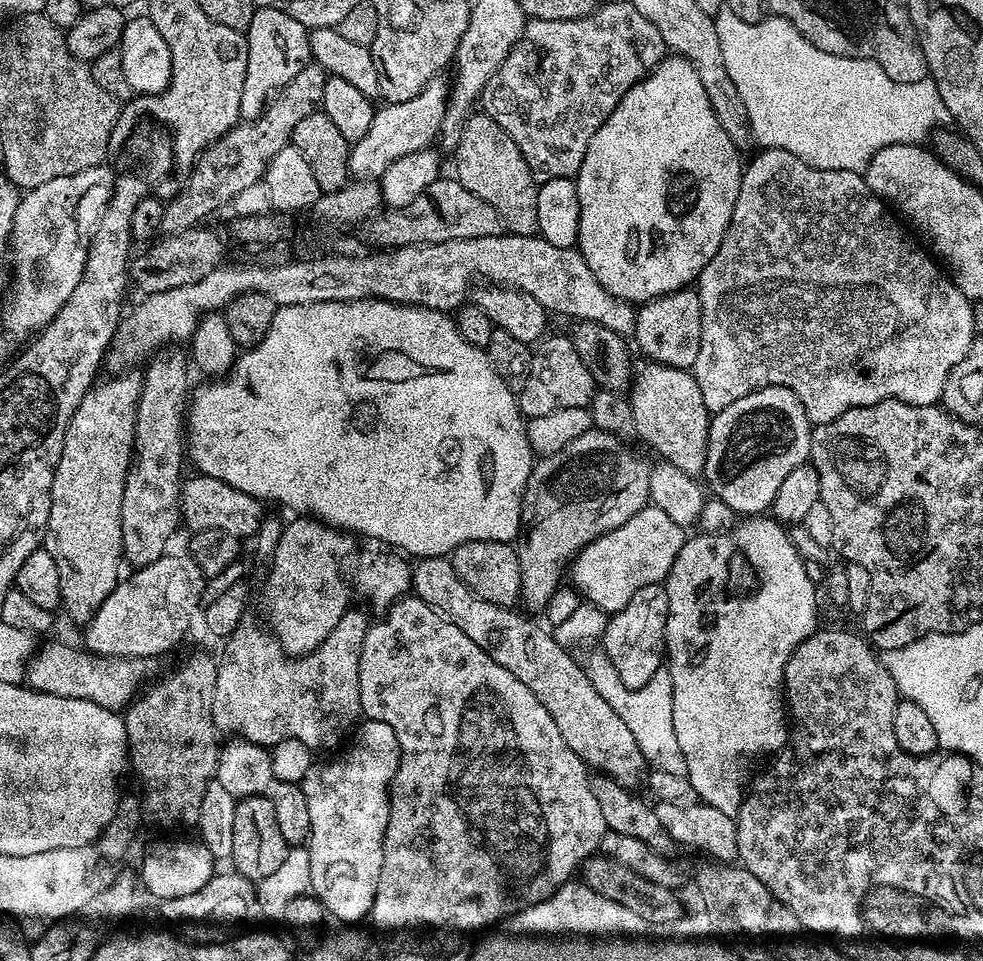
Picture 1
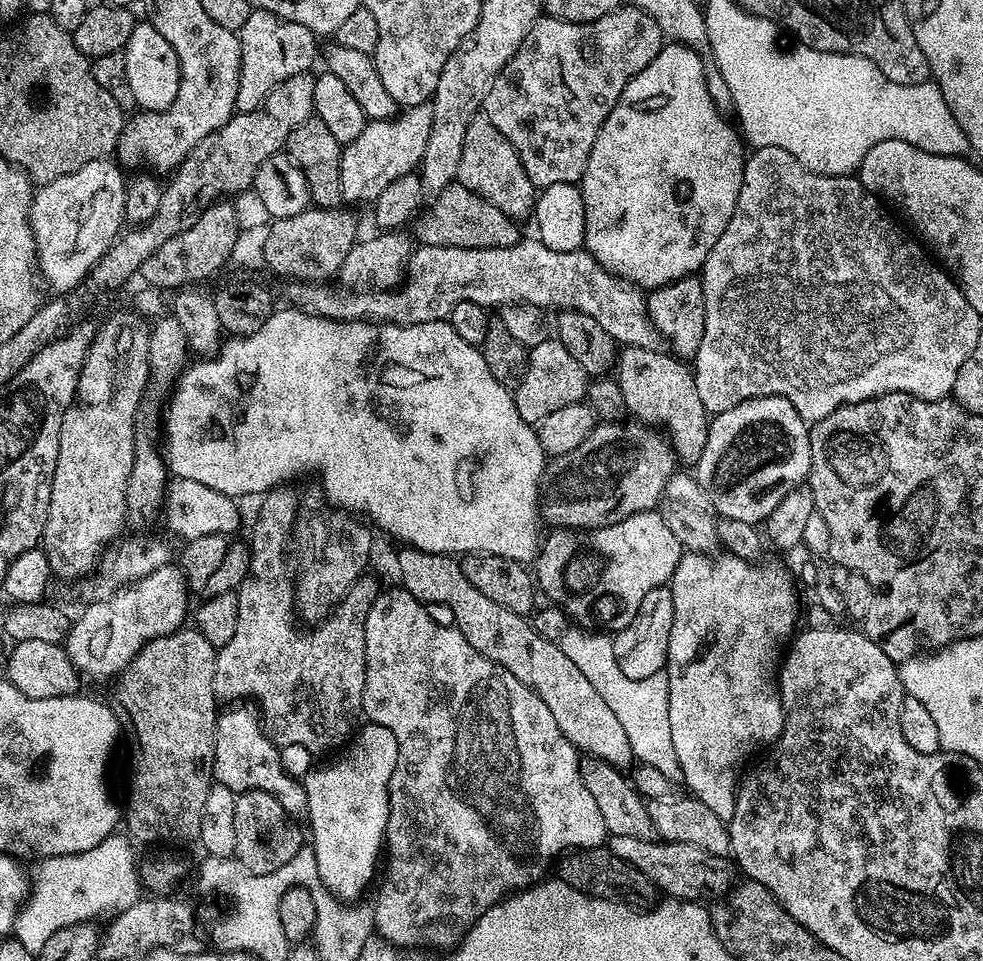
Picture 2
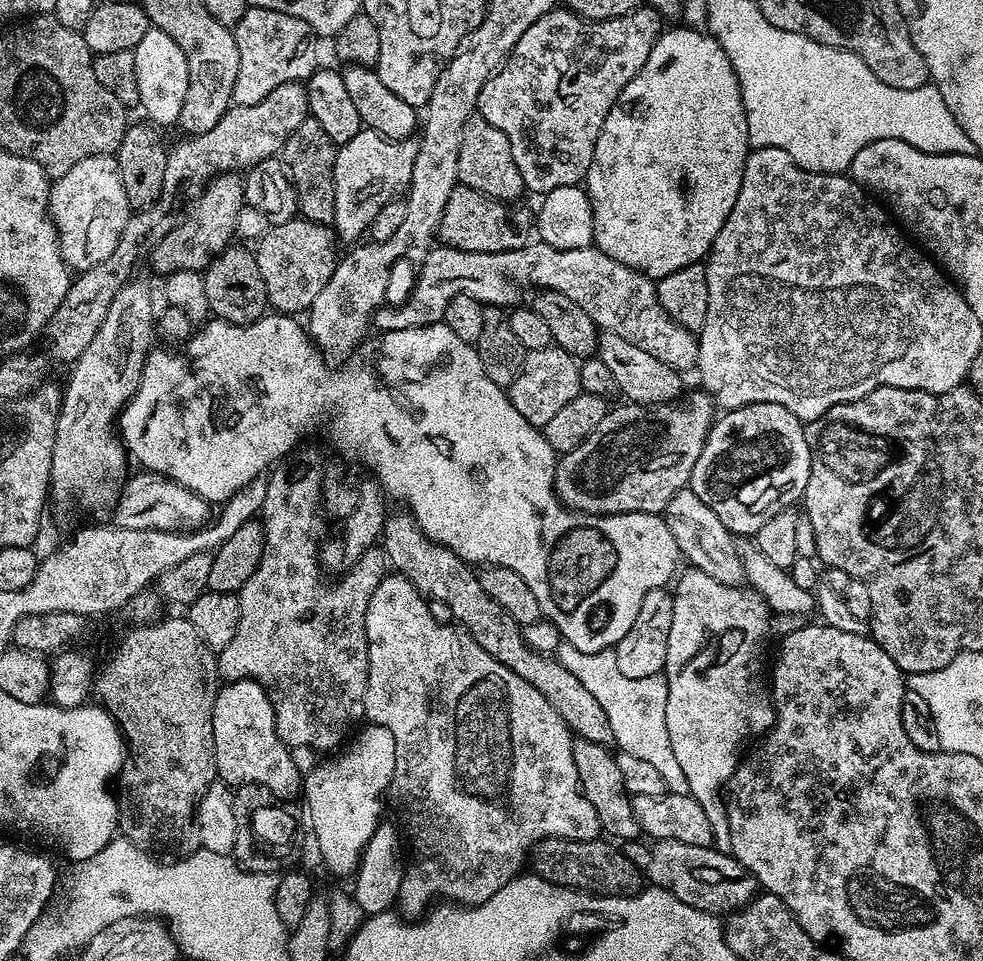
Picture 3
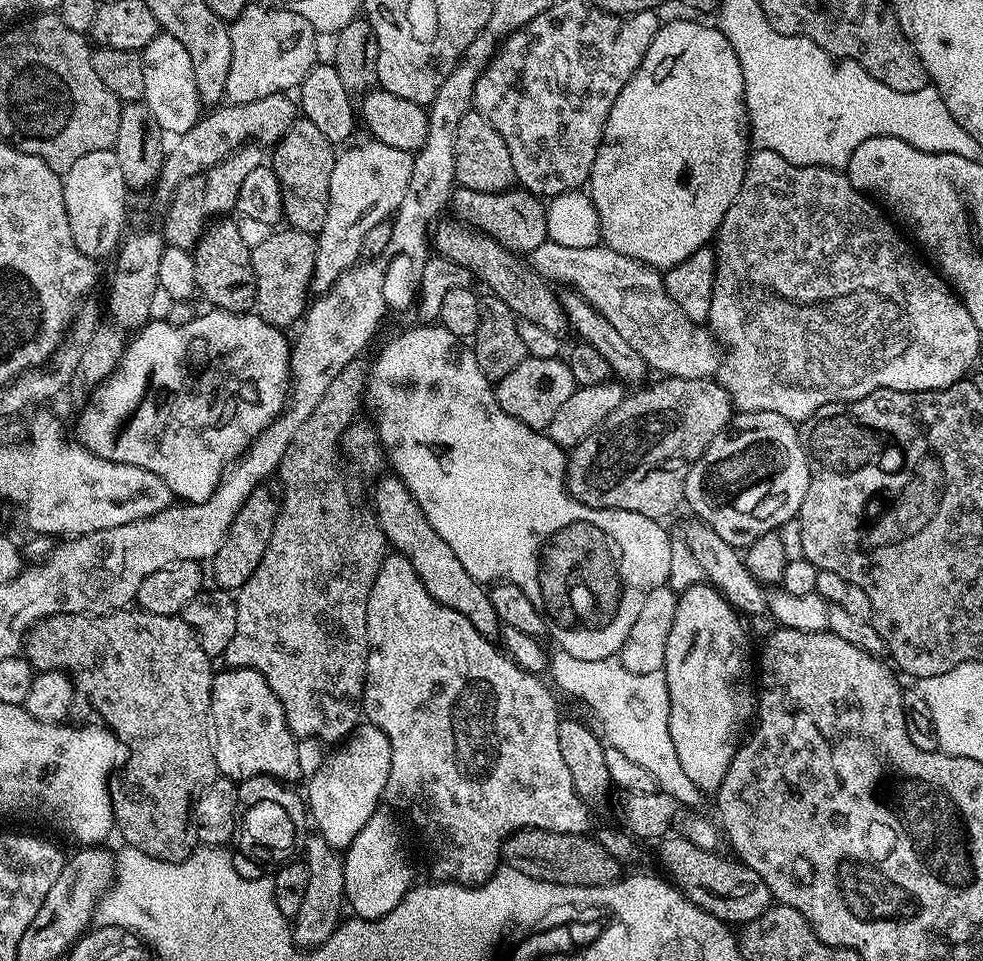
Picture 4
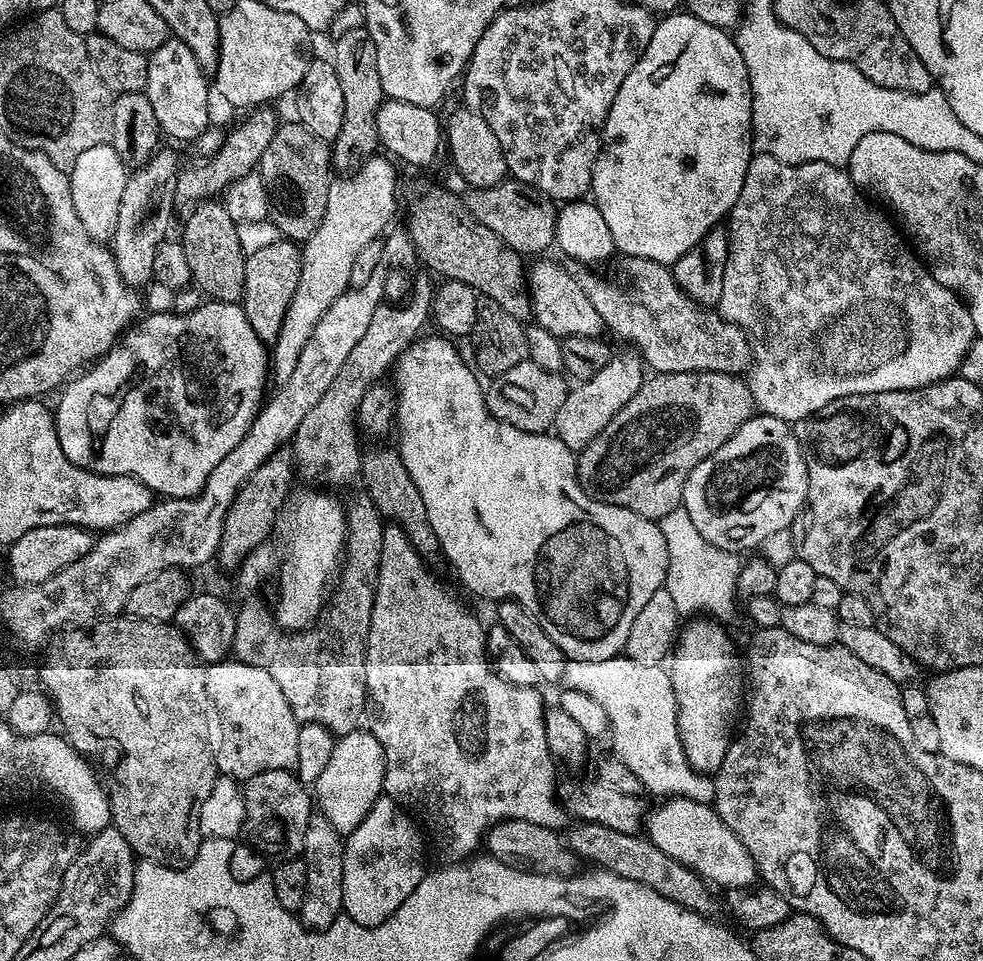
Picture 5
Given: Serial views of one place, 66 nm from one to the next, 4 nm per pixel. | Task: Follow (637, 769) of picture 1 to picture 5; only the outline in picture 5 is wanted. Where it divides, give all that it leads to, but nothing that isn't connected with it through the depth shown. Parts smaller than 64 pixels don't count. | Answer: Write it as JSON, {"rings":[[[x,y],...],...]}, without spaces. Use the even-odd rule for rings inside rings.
{"rings":[[[395,447],[376,448],[373,452],[365,451],[360,462],[360,480],[362,485],[364,484],[363,491],[374,502],[381,517],[403,528],[414,550],[418,550],[425,558],[432,558],[432,555],[440,552],[440,543],[430,526],[430,518],[426,518],[426,505],[422,502],[422,494],[418,494],[414,478],[406,474],[406,466]]]}

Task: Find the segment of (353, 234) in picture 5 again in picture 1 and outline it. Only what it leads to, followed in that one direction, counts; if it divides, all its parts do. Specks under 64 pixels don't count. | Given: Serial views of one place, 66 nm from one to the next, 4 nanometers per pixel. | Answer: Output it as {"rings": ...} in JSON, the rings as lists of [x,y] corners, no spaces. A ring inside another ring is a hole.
{"rings":[[[443,75],[434,76],[414,98],[397,104],[385,103],[376,108],[374,122],[363,138],[351,145],[348,153],[348,171],[356,178],[379,178],[398,158],[429,147],[439,137],[442,118],[446,114],[450,84]]]}

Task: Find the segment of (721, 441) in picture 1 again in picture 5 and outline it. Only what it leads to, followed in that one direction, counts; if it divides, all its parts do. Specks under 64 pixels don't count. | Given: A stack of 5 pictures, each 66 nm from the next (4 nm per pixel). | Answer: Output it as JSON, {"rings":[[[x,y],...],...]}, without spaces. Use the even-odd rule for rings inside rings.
{"rings":[[[754,414],[710,458],[698,462],[686,478],[682,506],[690,514],[690,522],[698,526],[698,534],[714,546],[727,552],[744,554],[747,548],[759,549],[770,534],[778,534],[783,528],[791,529],[796,515],[801,515],[808,498],[808,471],[804,461],[804,450],[789,421],[773,416]]]}

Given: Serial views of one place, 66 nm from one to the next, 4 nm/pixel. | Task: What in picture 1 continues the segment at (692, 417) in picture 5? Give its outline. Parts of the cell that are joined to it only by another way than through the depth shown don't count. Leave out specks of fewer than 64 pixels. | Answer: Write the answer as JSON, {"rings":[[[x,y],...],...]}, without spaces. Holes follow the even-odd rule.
{"rings":[[[593,430],[574,438],[574,442],[558,450],[558,454],[550,454],[533,463],[524,491],[524,509],[520,515],[523,524],[522,539],[518,544],[522,570],[520,600],[525,604],[525,609],[544,610],[556,589],[561,587],[560,568],[567,569],[586,545],[623,528],[626,522],[630,522],[630,518],[634,518],[634,514],[649,507],[652,464],[644,461],[634,449],[628,447],[632,446],[619,440],[612,432]]]}

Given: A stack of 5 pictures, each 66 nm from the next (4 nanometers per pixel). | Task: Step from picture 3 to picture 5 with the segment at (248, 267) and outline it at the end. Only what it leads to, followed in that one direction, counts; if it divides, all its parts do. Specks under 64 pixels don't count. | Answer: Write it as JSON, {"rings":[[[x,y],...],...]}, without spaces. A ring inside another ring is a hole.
{"rings":[[[219,199],[202,200],[184,220],[182,243],[186,250],[186,262],[190,262],[192,284],[203,292],[205,297],[221,300],[227,304],[240,304],[244,299],[246,266],[242,242],[238,242],[237,223],[224,209]]]}

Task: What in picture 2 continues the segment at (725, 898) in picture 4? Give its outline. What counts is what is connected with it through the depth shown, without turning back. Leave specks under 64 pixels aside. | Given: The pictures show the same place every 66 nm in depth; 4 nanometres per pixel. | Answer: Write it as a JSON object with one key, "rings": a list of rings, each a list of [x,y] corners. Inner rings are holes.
{"rings":[[[630,834],[608,836],[606,846],[614,854],[618,854],[622,862],[634,866],[634,870],[642,870],[642,874],[646,874],[646,878],[654,882],[656,889],[668,898],[696,902],[704,898],[700,896],[706,895],[707,892],[727,893],[738,880],[737,869],[725,857],[711,856],[706,850],[698,850],[698,846],[674,844],[671,840],[659,838],[634,838]]]}

